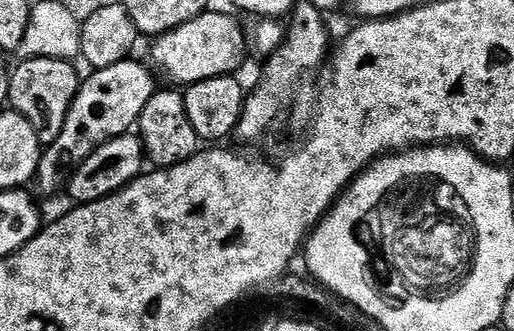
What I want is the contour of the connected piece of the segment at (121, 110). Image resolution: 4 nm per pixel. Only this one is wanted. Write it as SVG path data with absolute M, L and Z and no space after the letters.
M126 58L115 62L115 66L98 68L90 71L89 77L81 84L81 89L73 92L73 101L69 104L67 118L61 131L52 137L53 145L44 149L41 158L39 180L49 188L57 188L61 184L60 172L64 168L72 169L86 160L99 146L117 136L134 131L141 119L143 106L151 102L153 93L158 91L159 84L153 81L149 73L148 63L140 64L134 58Z

